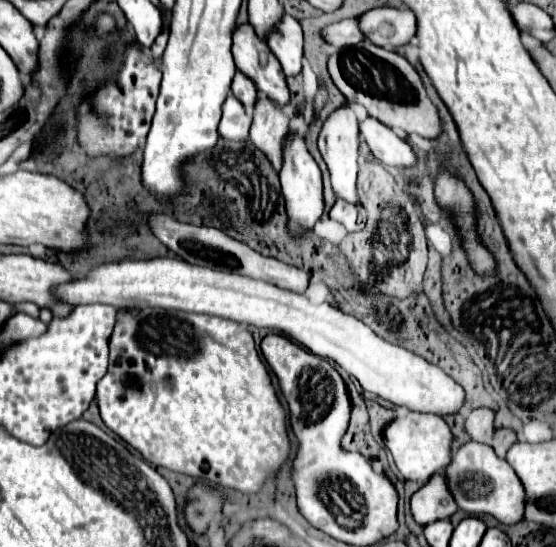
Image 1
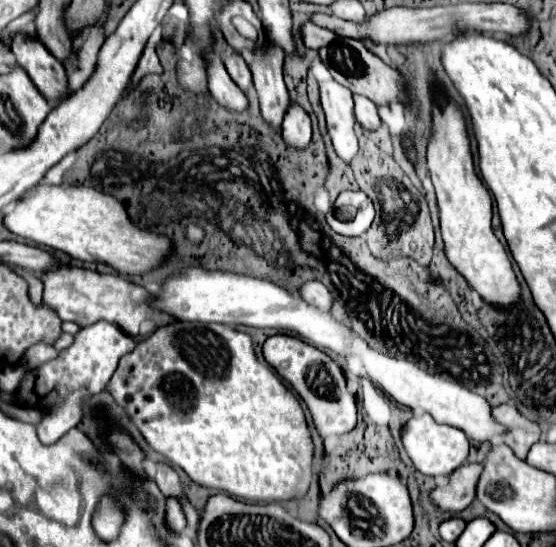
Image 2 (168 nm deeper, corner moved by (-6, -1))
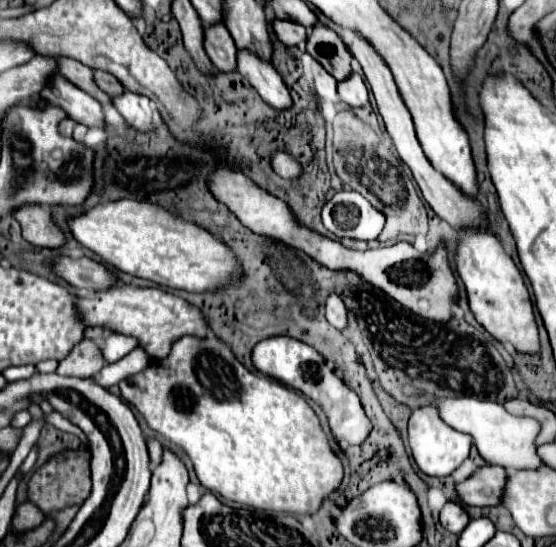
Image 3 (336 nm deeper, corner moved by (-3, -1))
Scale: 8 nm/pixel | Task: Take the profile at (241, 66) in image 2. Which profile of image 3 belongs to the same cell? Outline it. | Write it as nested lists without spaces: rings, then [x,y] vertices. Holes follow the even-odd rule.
[[[223,23],[203,25],[203,49],[217,69],[235,71],[237,47]]]

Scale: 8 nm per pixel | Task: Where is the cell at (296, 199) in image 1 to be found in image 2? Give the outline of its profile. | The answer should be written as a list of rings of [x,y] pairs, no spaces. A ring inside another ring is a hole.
[[[290,103],[290,111],[282,123],[282,137],[286,147],[292,151],[304,151],[310,145],[312,125],[308,113],[302,107]]]

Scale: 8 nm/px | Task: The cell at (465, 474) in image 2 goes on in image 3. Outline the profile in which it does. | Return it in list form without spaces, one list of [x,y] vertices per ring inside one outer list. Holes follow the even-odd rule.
[[[485,465],[469,479],[457,483],[457,493],[467,505],[477,507],[491,507],[501,503],[501,493],[505,491],[507,471],[503,467]]]

